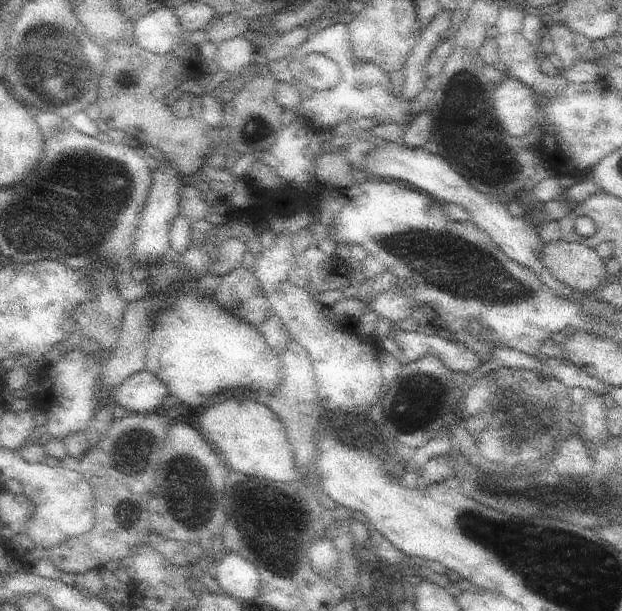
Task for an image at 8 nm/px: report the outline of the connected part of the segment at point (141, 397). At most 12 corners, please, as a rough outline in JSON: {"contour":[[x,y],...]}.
{"contour":[[147,369],[131,375],[117,393],[131,413],[156,413],[167,385]]}

